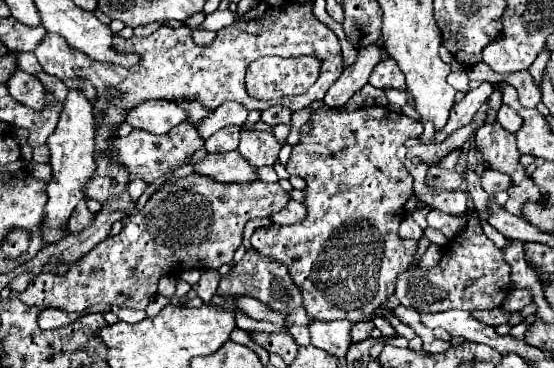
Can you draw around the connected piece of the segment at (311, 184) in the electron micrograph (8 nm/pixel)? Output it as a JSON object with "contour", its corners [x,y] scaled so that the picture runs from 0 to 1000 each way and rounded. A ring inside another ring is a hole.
{"contour":[[[578,291],[570,296],[567,307],[560,307],[560,361],[542,361],[542,389],[534,389],[527,399],[527,421],[523,421],[523,438],[516,448],[516,465],[523,476],[542,476],[549,481],[552,492],[552,563],[556,563],[556,590],[538,606],[538,611],[523,611],[523,617],[509,617],[509,611],[487,611],[487,617],[469,617],[458,628],[458,639],[451,644],[451,660],[455,671],[469,688],[469,693],[480,693],[480,698],[495,698],[502,715],[513,715],[527,747],[527,764],[534,769],[534,780],[542,780],[542,796],[545,796],[545,813],[549,813],[549,840],[552,851],[563,861],[563,867],[581,867],[581,872],[603,872],[603,867],[628,867],[632,878],[646,878],[646,872],[668,872],[671,867],[671,851],[679,851],[682,861],[693,861],[704,872],[704,883],[715,894],[718,910],[733,916],[733,921],[744,921],[747,916],[747,894],[729,883],[708,840],[690,840],[690,823],[697,823],[697,813],[711,796],[711,780],[715,780],[715,753],[744,715],[744,693],[751,682],[751,655],[729,655],[718,644],[718,611],[722,601],[729,595],[729,552],[733,541],[744,530],[744,476],[729,459],[729,448],[715,432],[715,405],[722,394],[729,394],[736,378],[747,378],[747,372],[758,372],[762,367],[762,334],[758,329],[747,329],[726,307],[711,307],[704,296],[693,296],[693,291],[650,291],[650,296],[639,296],[639,302],[628,302],[628,296],[596,296],[596,291]]]}

